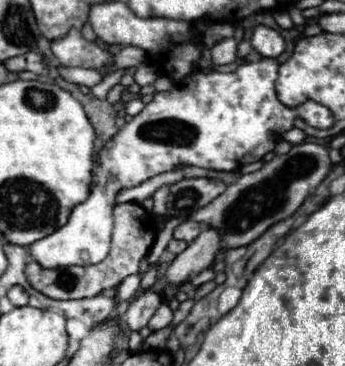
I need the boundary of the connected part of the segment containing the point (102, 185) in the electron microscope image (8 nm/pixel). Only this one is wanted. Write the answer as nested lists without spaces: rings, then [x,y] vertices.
[[[261,59],[243,63],[231,73],[195,71],[171,91],[155,93],[153,101],[127,121],[99,151],[89,197],[73,207],[69,225],[29,245],[35,261],[45,269],[103,261],[111,243],[115,197],[123,189],[137,187],[179,165],[237,171],[243,165],[263,159],[293,127],[295,119],[293,109],[283,105],[275,95],[277,69],[279,63],[275,59]]]

